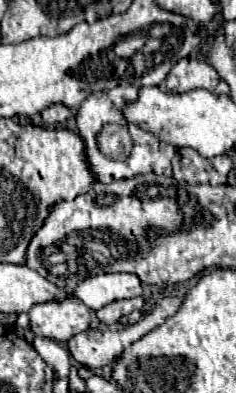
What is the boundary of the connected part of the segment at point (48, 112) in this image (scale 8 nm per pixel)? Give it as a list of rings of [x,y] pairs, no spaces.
[[[60,103],[42,111],[42,119],[46,125],[64,125],[70,117],[72,117],[72,109]]]

